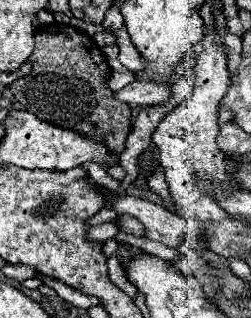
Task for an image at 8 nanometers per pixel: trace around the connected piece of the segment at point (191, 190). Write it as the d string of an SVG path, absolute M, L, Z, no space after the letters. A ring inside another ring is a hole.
M217 28L213 30L213 34L207 34L203 38L203 52L197 56L197 64L193 68L195 80L193 80L193 94L191 98L183 100L181 104L177 104L155 128L153 132L153 142L157 146L159 152L159 162L165 170L165 178L169 184L169 192L173 196L173 200L179 206L179 214L187 220L187 236L185 242L179 246L179 260L173 262L185 276L197 278L203 284L203 290L207 294L207 298L211 302L215 302L213 298L213 284L211 278L203 272L205 268L205 260L201 254L205 246L201 242L201 230L197 226L197 222L193 220L203 220L203 222L219 222L223 218L227 218L227 212L207 194L207 188L213 182L225 182L227 180L227 172L225 172L225 154L217 148L217 134L219 134L219 124L217 124L217 116L219 116L219 102L221 98L227 94L229 88L229 70L227 70L227 58L223 56L223 52L219 50L217 42L221 42Z

